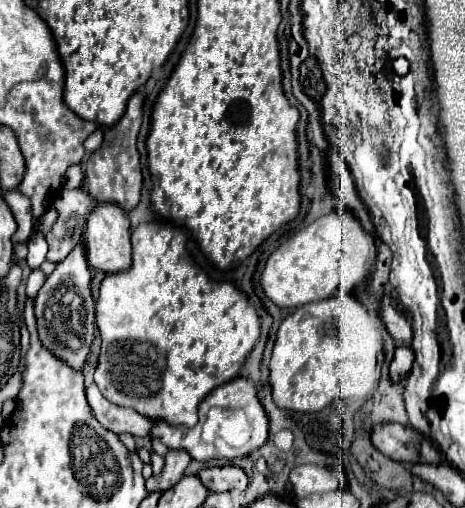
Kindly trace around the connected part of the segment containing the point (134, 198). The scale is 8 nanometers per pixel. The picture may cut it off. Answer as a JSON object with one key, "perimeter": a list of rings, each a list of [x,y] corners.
{"perimeter":[[[134,93],[128,101],[126,113],[118,123],[114,123],[110,129],[104,129],[104,143],[98,151],[94,151],[88,159],[86,167],[86,189],[88,193],[100,203],[100,201],[114,201],[124,211],[130,211],[140,201],[140,189],[142,189],[142,171],[140,171],[140,155],[136,149],[136,137],[142,123],[142,93]]]}

